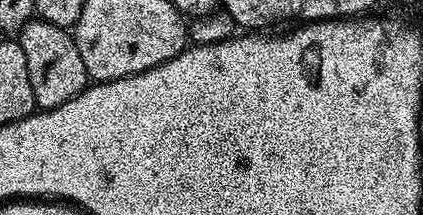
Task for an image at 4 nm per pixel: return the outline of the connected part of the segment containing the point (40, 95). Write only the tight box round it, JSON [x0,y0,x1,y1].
[17,19,89,110]

